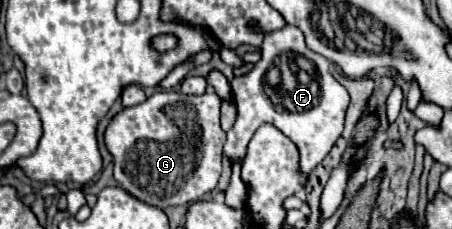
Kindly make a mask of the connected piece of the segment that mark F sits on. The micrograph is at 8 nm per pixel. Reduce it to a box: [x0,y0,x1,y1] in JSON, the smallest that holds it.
[224,25,350,177]

